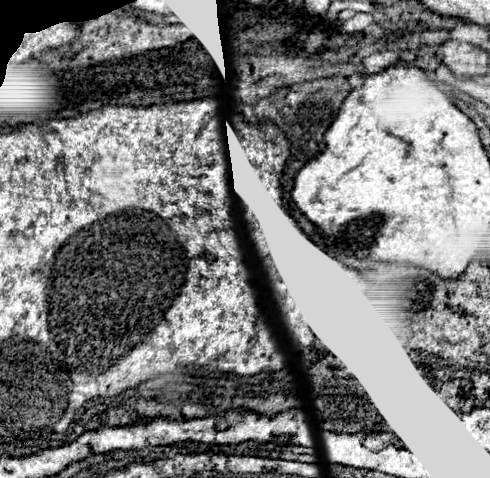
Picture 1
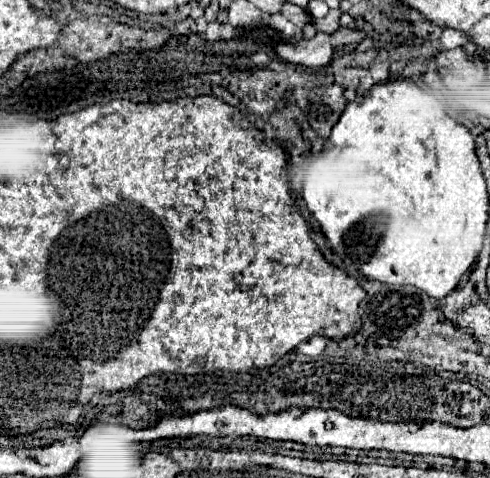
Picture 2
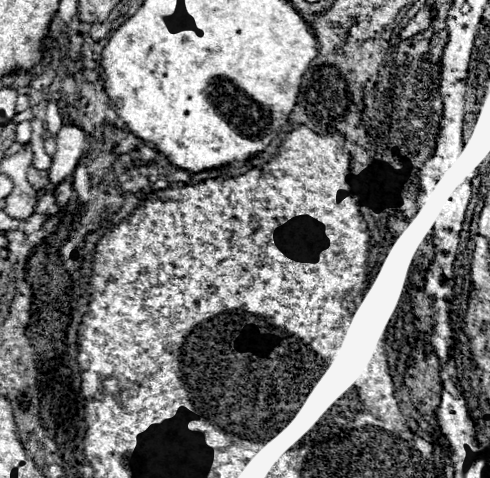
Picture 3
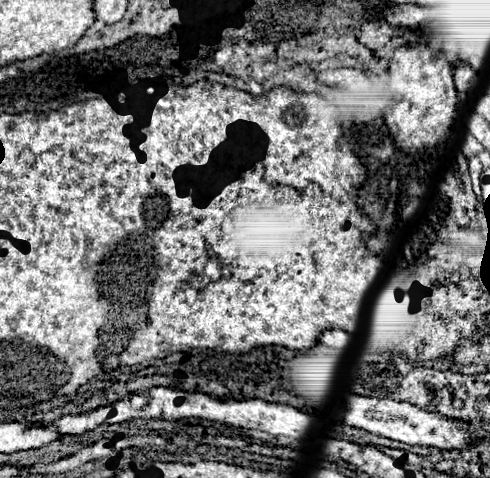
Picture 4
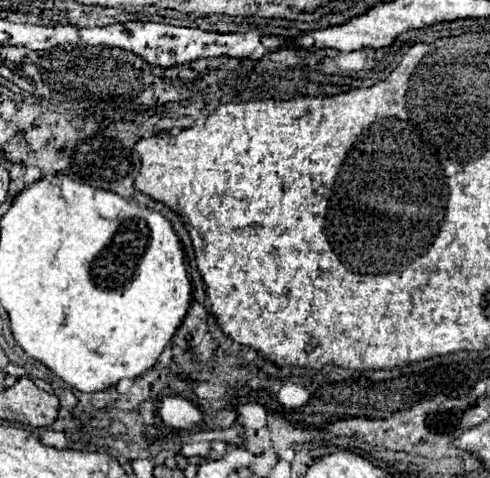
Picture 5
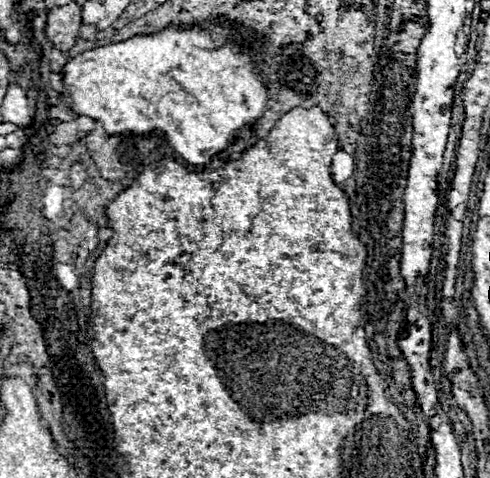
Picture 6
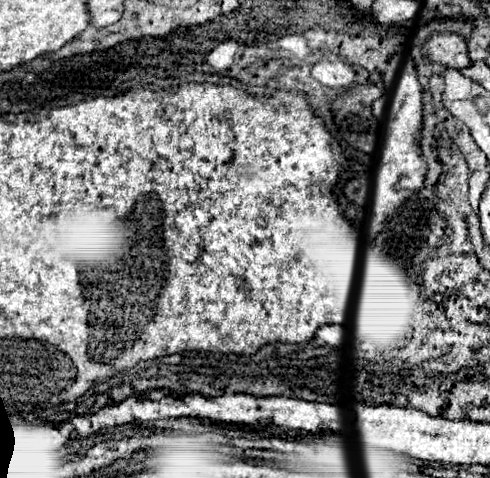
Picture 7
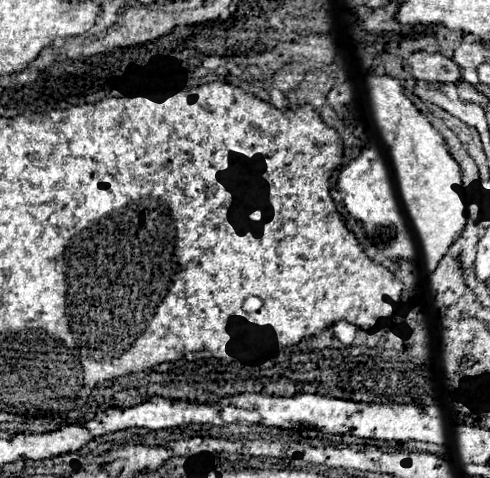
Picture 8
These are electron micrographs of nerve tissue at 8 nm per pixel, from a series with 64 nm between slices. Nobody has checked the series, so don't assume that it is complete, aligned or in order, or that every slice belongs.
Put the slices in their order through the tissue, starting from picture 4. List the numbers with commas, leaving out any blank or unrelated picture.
4, 7, 6, 8, 1, 2, 3, 5

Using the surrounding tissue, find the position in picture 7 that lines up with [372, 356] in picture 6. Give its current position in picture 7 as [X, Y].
[139, 368]

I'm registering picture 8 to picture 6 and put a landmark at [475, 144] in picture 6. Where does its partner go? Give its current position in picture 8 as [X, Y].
[361, 463]

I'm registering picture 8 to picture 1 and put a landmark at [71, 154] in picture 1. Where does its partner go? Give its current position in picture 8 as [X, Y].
[79, 146]

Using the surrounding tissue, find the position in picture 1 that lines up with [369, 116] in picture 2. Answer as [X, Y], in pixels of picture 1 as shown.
[368, 110]

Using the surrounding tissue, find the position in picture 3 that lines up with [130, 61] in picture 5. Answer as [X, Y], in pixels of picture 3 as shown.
[429, 145]

